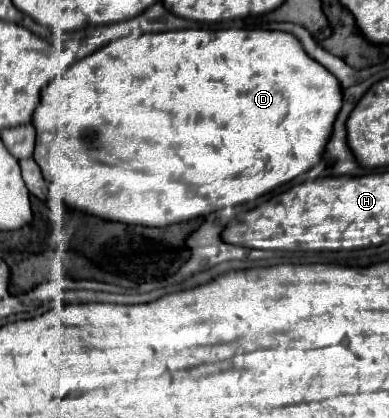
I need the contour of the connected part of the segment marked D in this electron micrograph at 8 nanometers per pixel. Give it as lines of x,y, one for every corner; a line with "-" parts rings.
179,29
166,33
148,33
140,37
128,35
110,41
92,55
80,59
66,73
58,75
48,87
44,87
40,107
34,111
32,117
32,123
41,135
38,135
40,143
36,145
34,159
42,169
44,179
50,181
48,189
62,191
62,201
70,209
78,209
106,221
120,221
144,227
168,227
196,217
206,217
208,213
220,211
224,207
236,207
254,201
260,195
266,195
302,175
304,171
312,169
324,155
324,147
332,137
332,127
338,117
340,105
340,81
324,65
312,59
292,33
264,29

